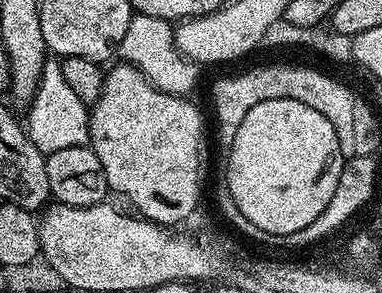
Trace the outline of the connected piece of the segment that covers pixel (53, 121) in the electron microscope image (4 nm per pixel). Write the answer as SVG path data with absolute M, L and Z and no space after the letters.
M47 60L38 90L28 109L30 114L24 117L24 128L41 153L61 151L64 147L80 147L89 142L90 109L72 92L71 85L64 79L61 60Z

